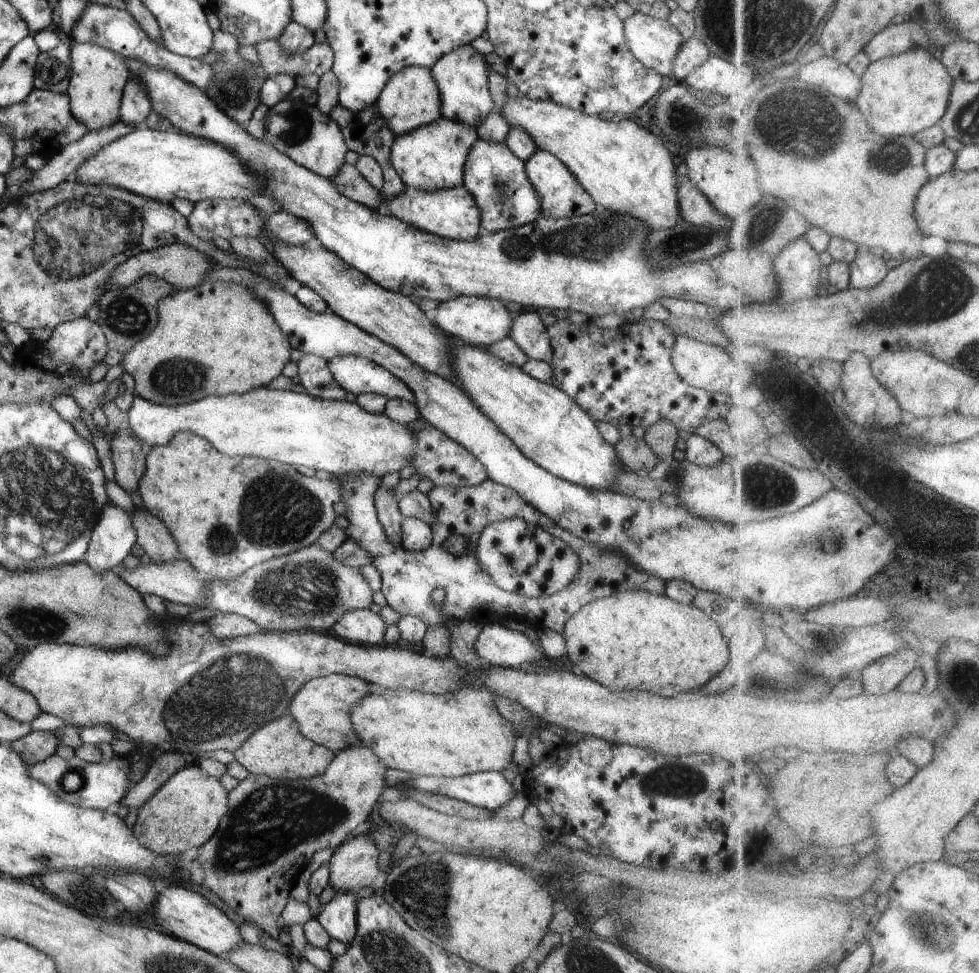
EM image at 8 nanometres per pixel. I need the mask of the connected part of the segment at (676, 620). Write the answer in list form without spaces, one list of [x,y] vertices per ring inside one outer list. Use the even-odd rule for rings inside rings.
[[[619,591],[612,594],[610,597],[597,599],[596,601],[586,604],[583,608],[580,608],[574,616],[572,616],[564,626],[563,635],[565,641],[565,655],[582,670],[584,676],[603,684],[606,688],[613,691],[623,690],[637,690],[646,691],[653,695],[661,697],[673,697],[682,691],[696,691],[702,690],[705,684],[713,677],[716,676],[729,662],[729,640],[724,635],[725,624],[714,624],[702,610],[694,608],[694,606],[682,606],[674,600],[667,598],[665,595],[658,595],[647,591]]]

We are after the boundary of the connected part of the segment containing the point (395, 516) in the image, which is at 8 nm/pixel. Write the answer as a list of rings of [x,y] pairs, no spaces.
[[[380,486],[375,493],[375,508],[386,532],[386,536],[392,540],[392,544],[396,544],[396,547],[401,546],[400,544],[400,530],[401,523],[405,516],[398,507],[398,501],[400,495],[397,495],[394,490],[386,490]]]

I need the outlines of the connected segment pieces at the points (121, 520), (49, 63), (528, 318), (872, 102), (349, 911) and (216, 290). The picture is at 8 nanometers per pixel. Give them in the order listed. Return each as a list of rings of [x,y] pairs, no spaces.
[[[113,503],[104,506],[100,522],[92,530],[88,551],[83,559],[96,572],[112,572],[123,564],[137,545],[130,515]]]
[[[61,41],[56,48],[42,52],[36,62],[34,88],[64,94],[69,86],[70,50],[74,43]]]
[[[522,309],[520,315],[513,320],[509,337],[529,359],[550,363],[553,351],[546,330],[536,310]]]
[[[916,48],[900,56],[874,61],[864,74],[864,86],[857,104],[874,132],[888,138],[916,137],[920,132],[939,124],[948,115],[955,79],[943,60],[938,60],[933,53],[932,49]]]
[[[351,892],[334,897],[330,902],[324,904],[324,909],[316,917],[316,920],[331,939],[334,938],[334,940],[340,940],[340,942],[349,945],[356,938],[358,900],[360,898],[356,898]]]
[[[204,280],[196,288],[174,291],[160,300],[157,324],[144,340],[136,342],[123,356],[120,365],[136,381],[135,395],[153,404],[177,406],[202,400],[204,396],[244,394],[268,386],[282,375],[292,352],[288,336],[280,330],[264,302],[250,288],[236,282]]]

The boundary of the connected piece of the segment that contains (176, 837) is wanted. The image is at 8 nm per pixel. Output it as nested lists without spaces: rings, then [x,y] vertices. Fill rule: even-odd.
[[[198,764],[186,765],[140,807],[133,833],[140,844],[158,854],[180,855],[208,842],[228,809],[226,789],[220,779],[206,774]]]

